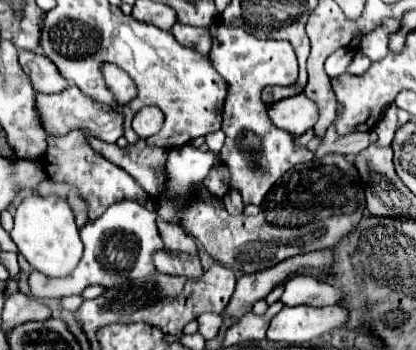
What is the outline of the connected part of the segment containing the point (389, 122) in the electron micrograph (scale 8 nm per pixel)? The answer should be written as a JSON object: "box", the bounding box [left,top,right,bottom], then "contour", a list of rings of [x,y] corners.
{"box":[375,104,399,146],"contour":[[[393,104],[391,108],[385,110],[383,118],[381,118],[379,124],[375,126],[375,132],[377,132],[377,140],[379,140],[379,144],[381,144],[381,146],[389,146],[397,128],[399,128],[399,124],[397,124],[397,106]]]}

